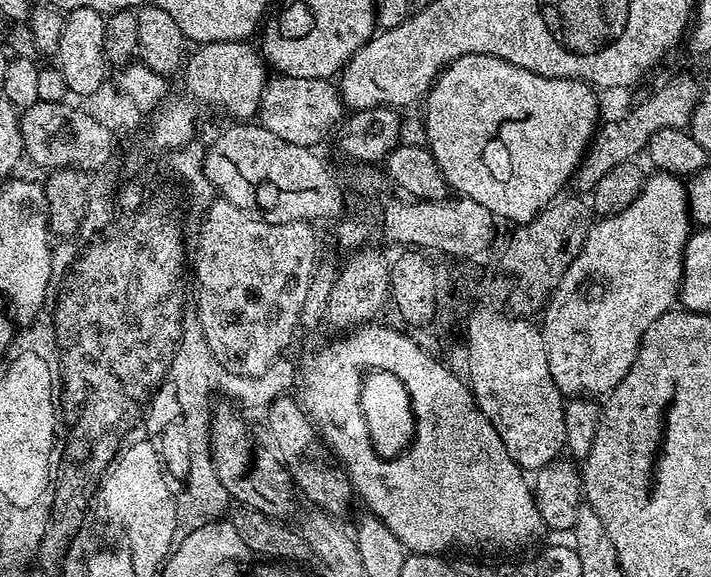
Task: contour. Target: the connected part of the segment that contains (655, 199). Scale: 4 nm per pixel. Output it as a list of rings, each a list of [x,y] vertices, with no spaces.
[[[656,170],[651,174],[653,176],[649,175],[645,179],[644,188],[638,194],[638,198],[634,198],[634,202],[630,202],[630,206],[626,206],[626,210],[622,210],[617,216],[605,216],[597,219],[589,227],[583,250],[573,258],[566,274],[562,274],[562,278],[556,283],[556,287],[551,289],[549,296],[552,297],[549,298],[548,305],[545,308],[543,305],[544,324],[542,323],[542,331],[544,345],[546,346],[546,362],[550,362],[550,374],[558,386],[561,396],[565,398],[584,398],[587,396],[596,398],[599,397],[599,392],[607,394],[618,387],[632,369],[632,363],[638,359],[638,353],[645,343],[648,331],[652,329],[652,324],[658,318],[662,318],[662,314],[673,311],[674,305],[677,303],[680,279],[684,277],[684,248],[688,245],[690,235],[690,227],[688,228],[688,224],[690,225],[688,189],[685,181],[679,175],[667,170]]]

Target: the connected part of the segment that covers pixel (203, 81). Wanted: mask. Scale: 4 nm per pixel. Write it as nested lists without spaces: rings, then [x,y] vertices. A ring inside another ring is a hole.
[[[223,40],[201,44],[191,49],[182,68],[184,88],[200,104],[221,108],[236,122],[248,122],[257,115],[266,83],[263,56],[251,43],[243,40]]]

